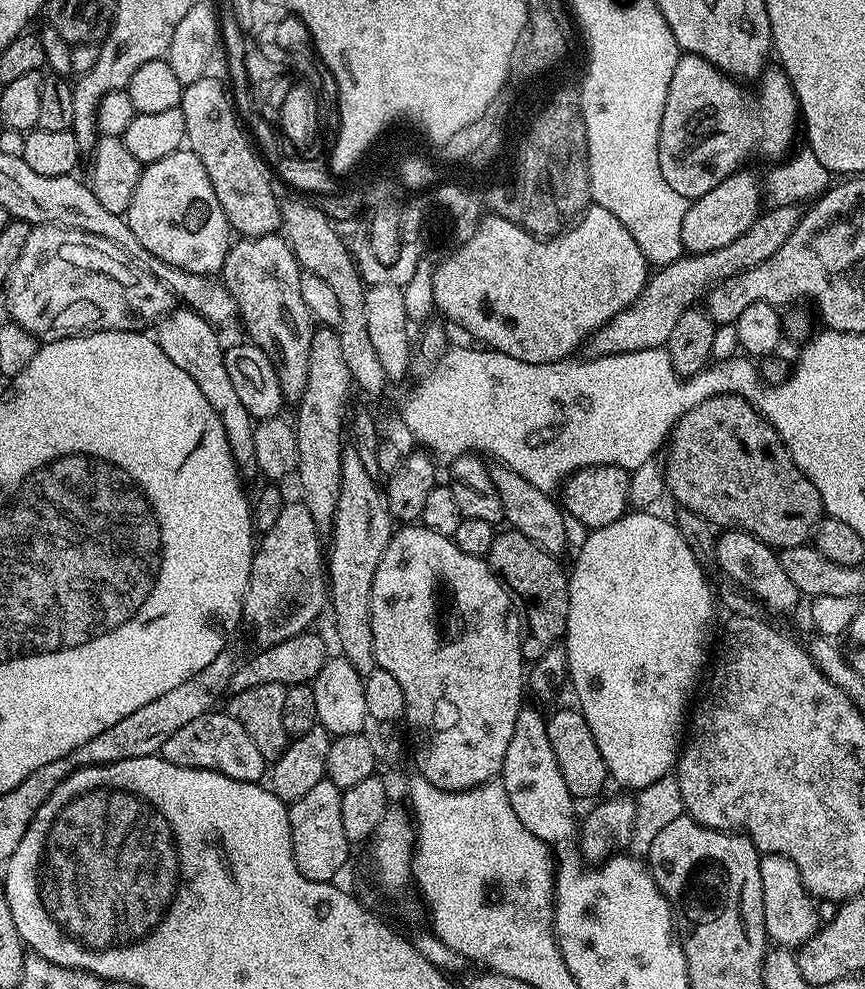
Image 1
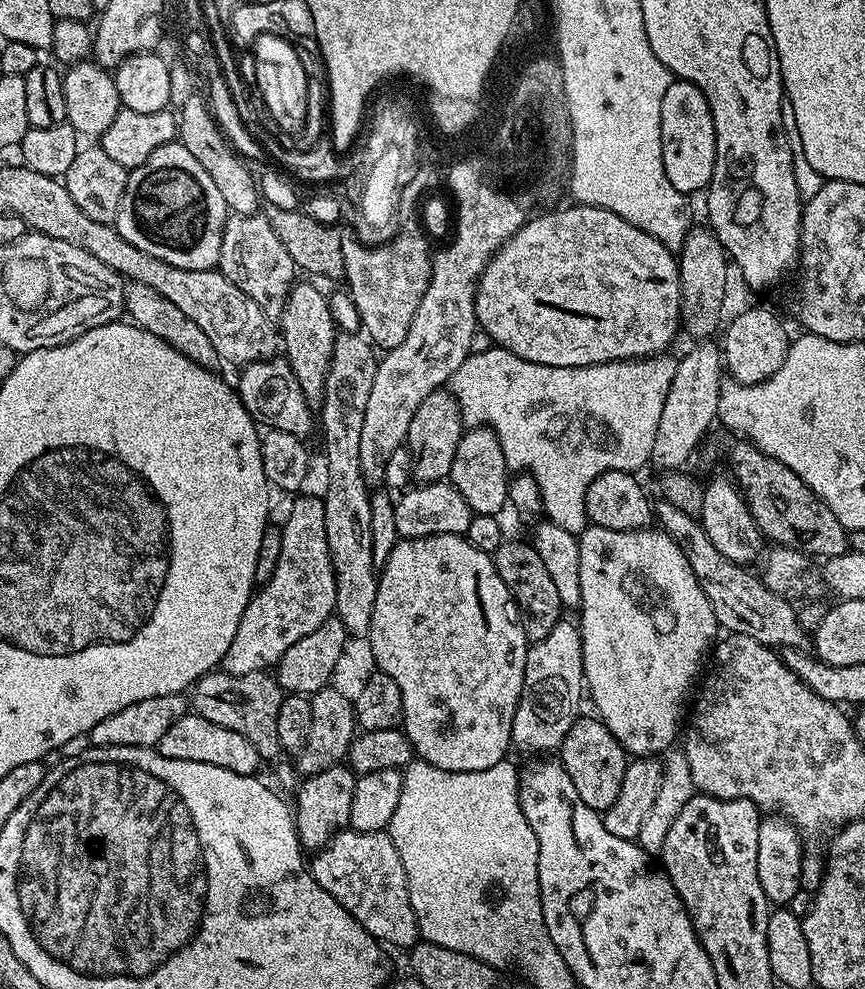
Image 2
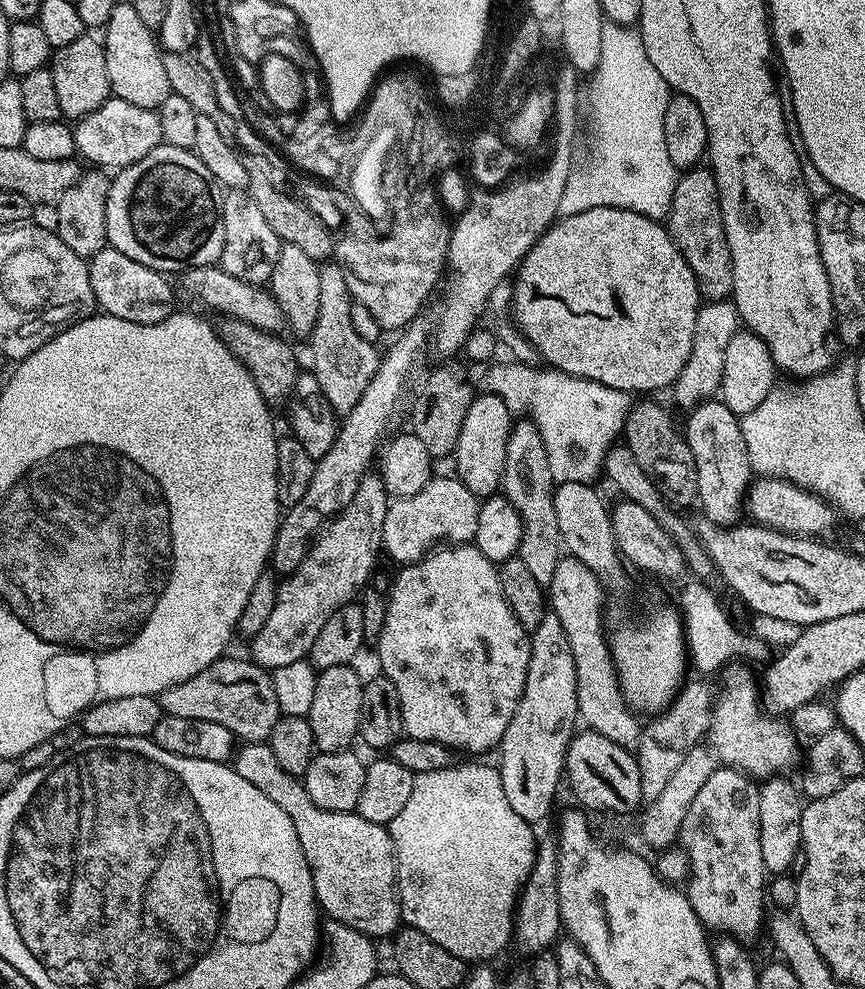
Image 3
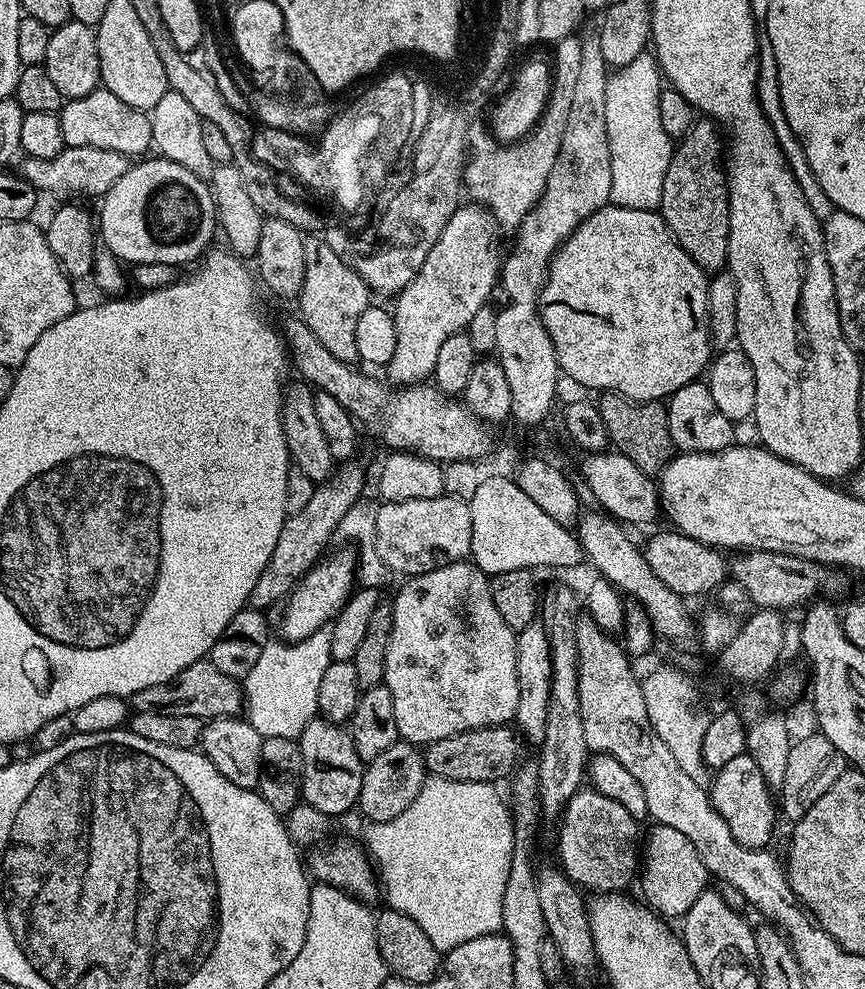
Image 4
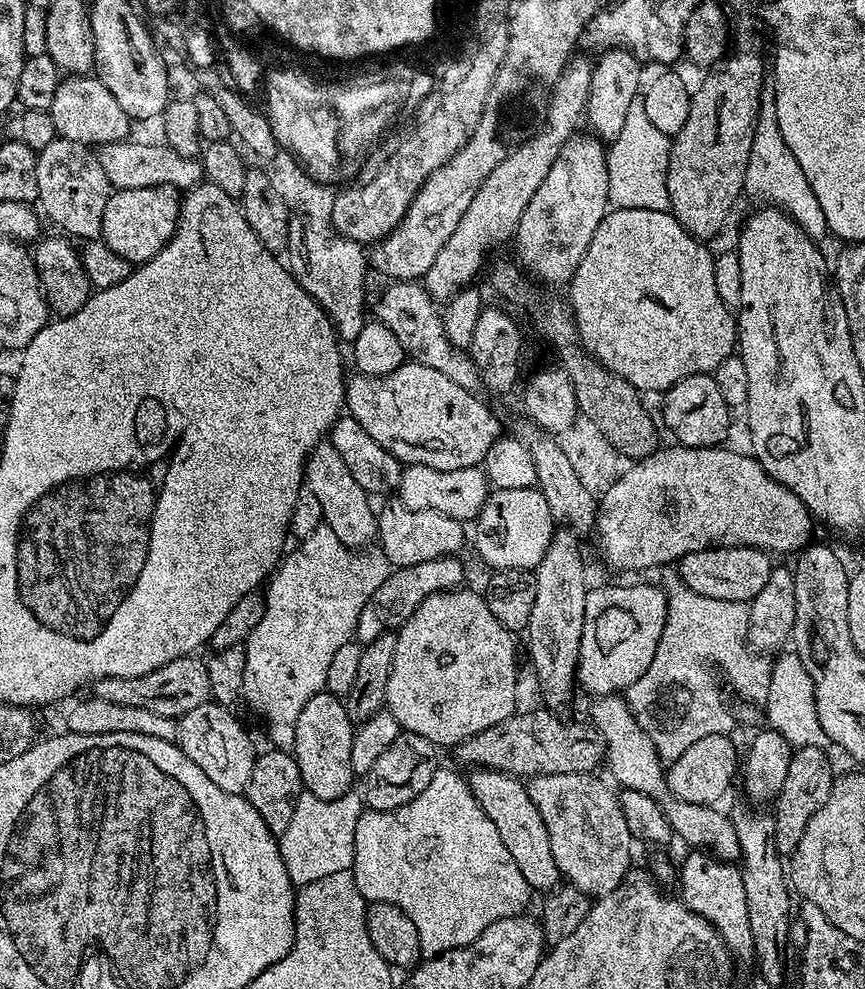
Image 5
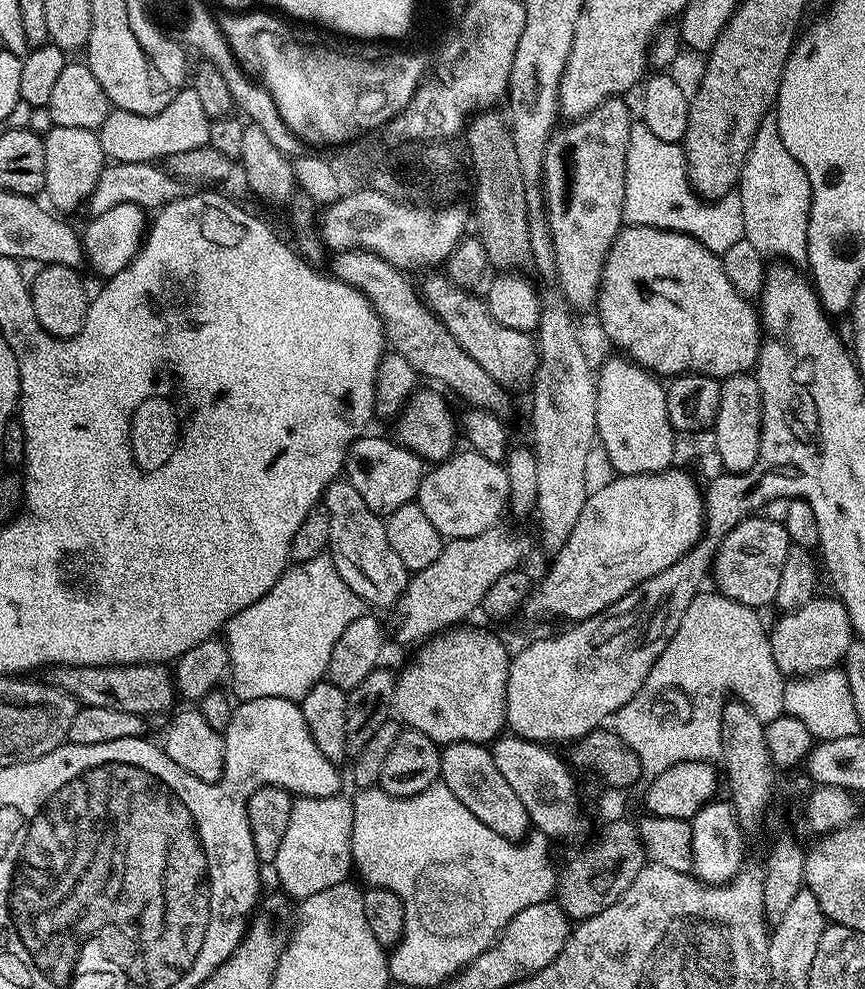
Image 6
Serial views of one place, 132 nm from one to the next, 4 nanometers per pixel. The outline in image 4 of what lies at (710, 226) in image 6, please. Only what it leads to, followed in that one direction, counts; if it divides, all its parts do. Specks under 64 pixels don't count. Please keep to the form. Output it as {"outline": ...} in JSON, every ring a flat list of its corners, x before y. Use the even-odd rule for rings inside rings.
{"outline":[[652,54,634,58,608,77,606,138,610,142,611,203,617,208,650,212,660,207,662,178,666,178,674,151,673,137,662,130,662,117,658,115,661,91,662,73]]}

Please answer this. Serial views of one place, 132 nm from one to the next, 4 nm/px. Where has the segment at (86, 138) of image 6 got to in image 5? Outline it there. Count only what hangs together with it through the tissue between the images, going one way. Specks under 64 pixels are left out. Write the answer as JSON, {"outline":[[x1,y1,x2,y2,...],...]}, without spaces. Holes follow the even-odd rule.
{"outline":[[58,138,37,155,36,165,36,200,42,212,44,207,43,215,48,215,61,233,77,241,97,239,102,230,102,214,106,214,106,202,110,202,114,191,110,178,106,178,106,170,102,170,99,155,87,144]]}

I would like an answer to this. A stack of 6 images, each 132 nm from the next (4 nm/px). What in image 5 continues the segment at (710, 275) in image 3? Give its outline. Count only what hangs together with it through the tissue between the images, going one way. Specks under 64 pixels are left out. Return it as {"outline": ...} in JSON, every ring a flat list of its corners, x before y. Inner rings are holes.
{"outline":[[740,36,737,40,735,37,730,51,719,67,705,76,708,77,691,93,692,101,690,114,686,114,686,126,682,126,682,130,678,130,678,134,671,137,666,186,668,207,673,218,697,240,712,242,723,230,724,223,732,212,732,203,744,192,746,166,750,162,750,146,754,142,754,126,758,118,762,90,766,86,764,52,760,49,759,42,752,36]]}

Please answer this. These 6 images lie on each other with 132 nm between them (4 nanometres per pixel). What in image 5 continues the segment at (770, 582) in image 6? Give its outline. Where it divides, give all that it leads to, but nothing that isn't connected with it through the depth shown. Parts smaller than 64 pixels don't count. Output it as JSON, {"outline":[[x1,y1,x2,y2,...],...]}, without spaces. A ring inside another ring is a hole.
{"outline":[[707,548,691,552,678,561,680,580,706,598,722,598,730,602,750,602,770,578,774,567,773,557,760,548]]}

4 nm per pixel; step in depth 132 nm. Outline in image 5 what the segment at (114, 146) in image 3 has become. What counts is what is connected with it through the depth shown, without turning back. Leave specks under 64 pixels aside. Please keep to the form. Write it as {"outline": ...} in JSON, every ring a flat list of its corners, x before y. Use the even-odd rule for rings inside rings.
{"outline":[[95,75,68,76,61,79,50,111,59,139,82,142,89,146,113,144,129,139,130,117,126,110,122,110,122,106,118,106,114,94,110,94,110,90,106,90,106,86]]}

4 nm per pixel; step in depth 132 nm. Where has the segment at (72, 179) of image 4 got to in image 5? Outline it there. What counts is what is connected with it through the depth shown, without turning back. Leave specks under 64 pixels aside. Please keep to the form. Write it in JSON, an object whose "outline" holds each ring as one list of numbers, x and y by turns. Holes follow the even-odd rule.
{"outline":[[129,138,99,145,98,155,102,170,106,170,106,178,110,178,116,190,142,190,142,186,162,185,177,190,191,190,205,179,204,167,197,157,178,154,178,150,163,142,147,144,144,140]]}

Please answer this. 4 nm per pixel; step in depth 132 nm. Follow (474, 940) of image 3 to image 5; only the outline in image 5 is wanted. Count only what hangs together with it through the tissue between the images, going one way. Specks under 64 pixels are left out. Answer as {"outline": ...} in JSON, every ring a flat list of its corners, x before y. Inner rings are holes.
{"outline":[[444,766,437,767,430,786,426,786,426,790,422,790,422,794,418,794,418,798,414,798,414,802,410,802,406,806,398,806,398,810,389,812,373,812,371,810,362,812,354,832,354,856,350,871,354,882,358,882,358,890,363,894,365,901,390,902,402,909,406,918,410,918,410,922,414,922,415,928,418,929,420,951,428,958,440,956,443,952,449,952,474,942,482,934,482,930,486,930,486,926,490,926,490,922,498,922,502,918,521,915,527,909,524,907,527,906,528,895,530,895,526,878,522,878,522,874,518,870,518,862,514,862,514,858,510,858,510,850,506,850,494,822,490,822,490,818,486,818,486,810,482,810,482,806,476,801,472,791,468,789,467,779,463,775,459,776,458,773,451,772]]}

